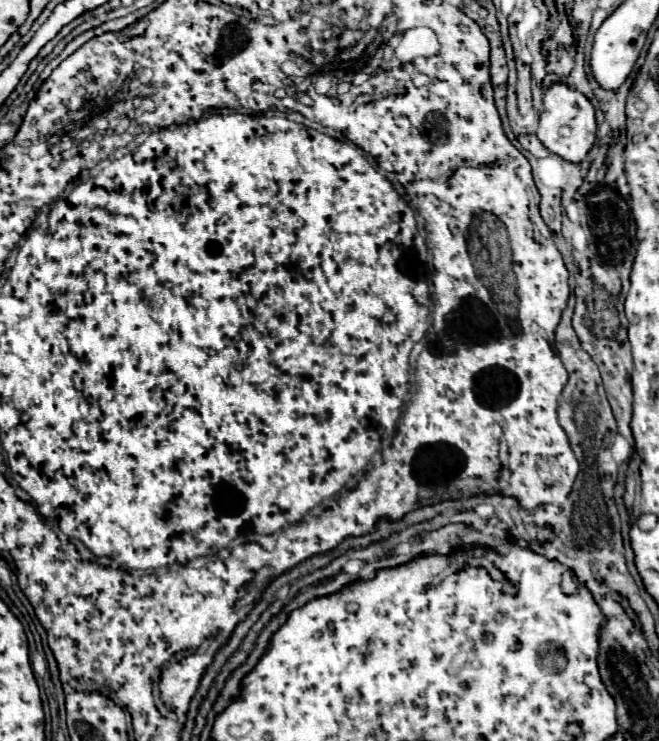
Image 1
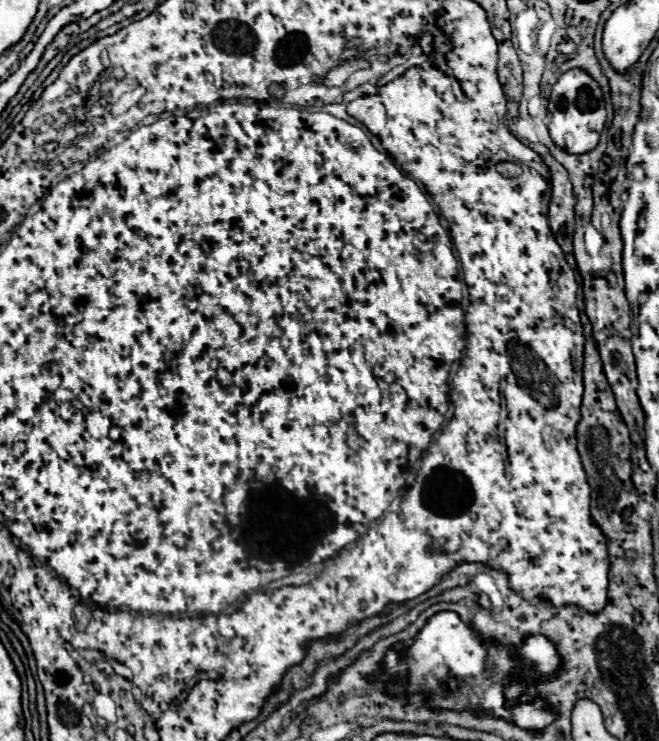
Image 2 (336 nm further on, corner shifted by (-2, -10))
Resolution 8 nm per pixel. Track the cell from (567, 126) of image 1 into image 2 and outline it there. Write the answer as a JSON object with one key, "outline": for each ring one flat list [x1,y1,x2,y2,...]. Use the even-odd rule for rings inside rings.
{"outline":[[572,68,564,72,558,82,552,88,552,94,548,98,548,130,556,146,570,154,584,154,596,148,600,140,600,132,604,130,606,122,606,106,602,88,586,70]]}

